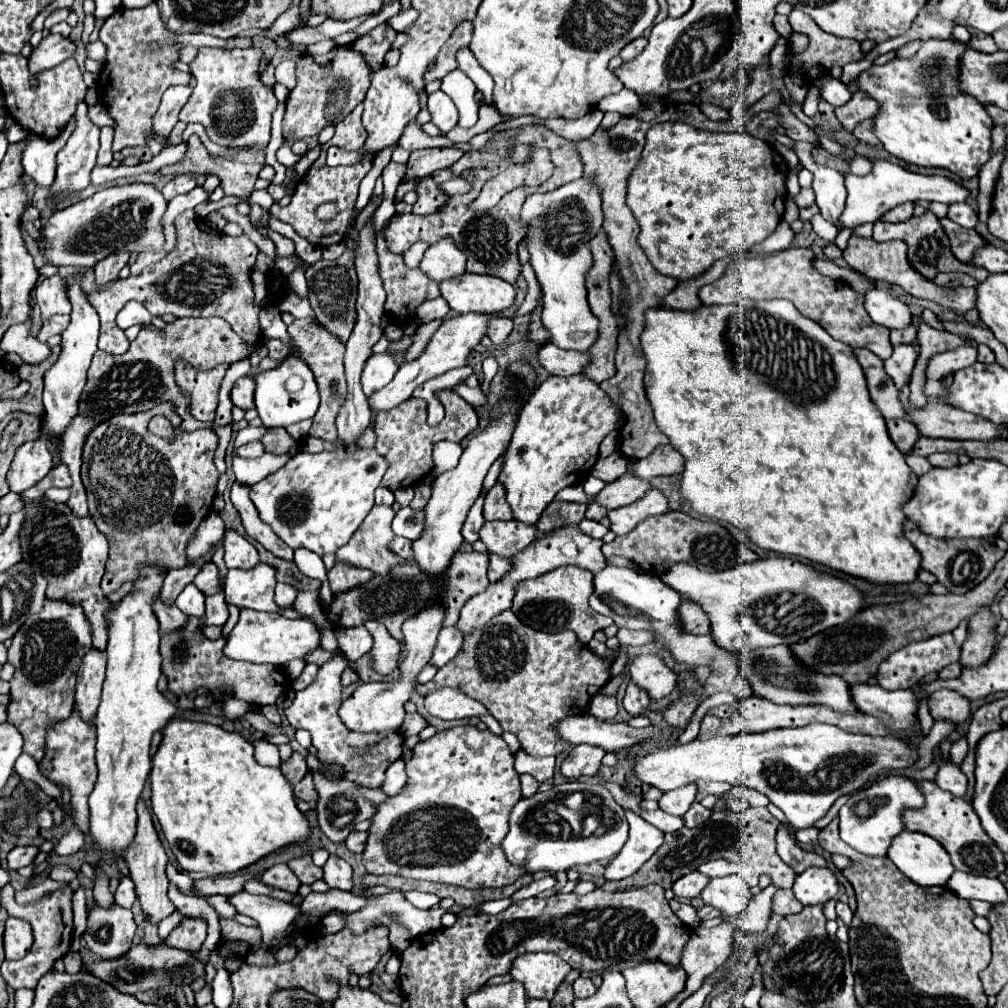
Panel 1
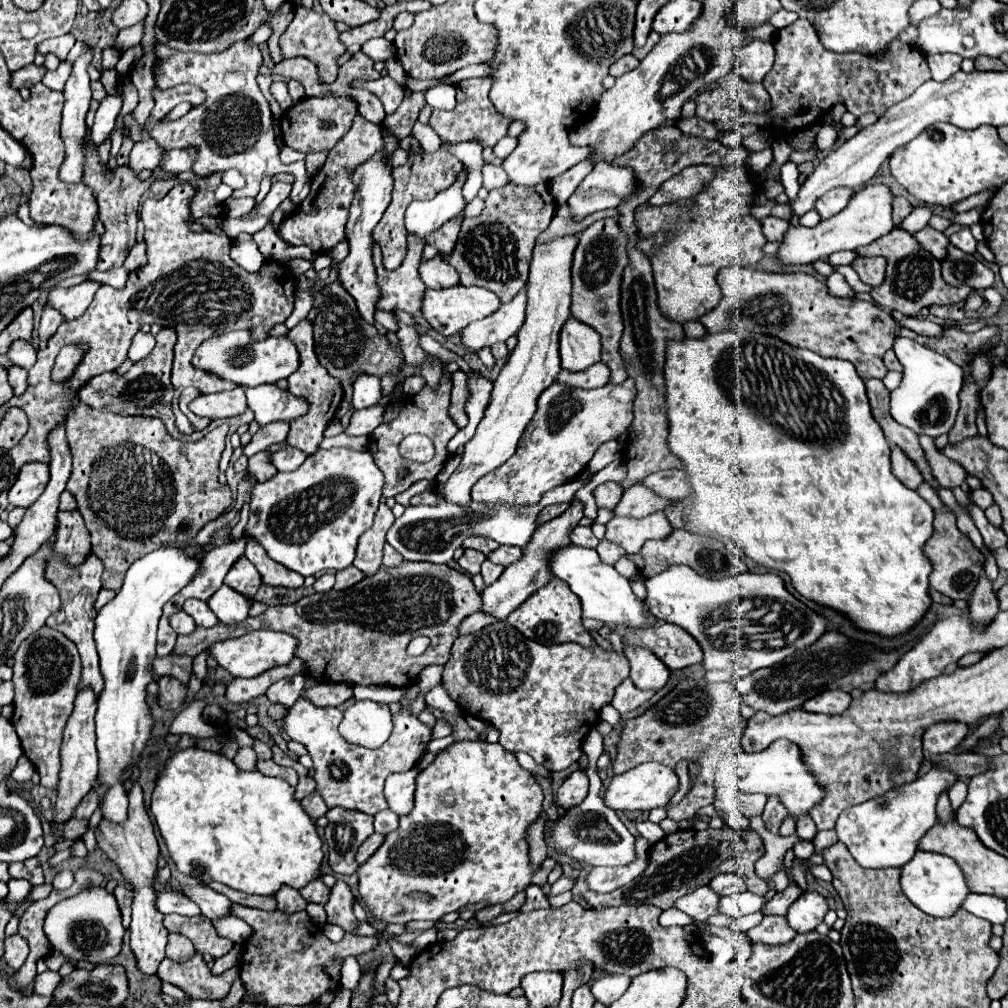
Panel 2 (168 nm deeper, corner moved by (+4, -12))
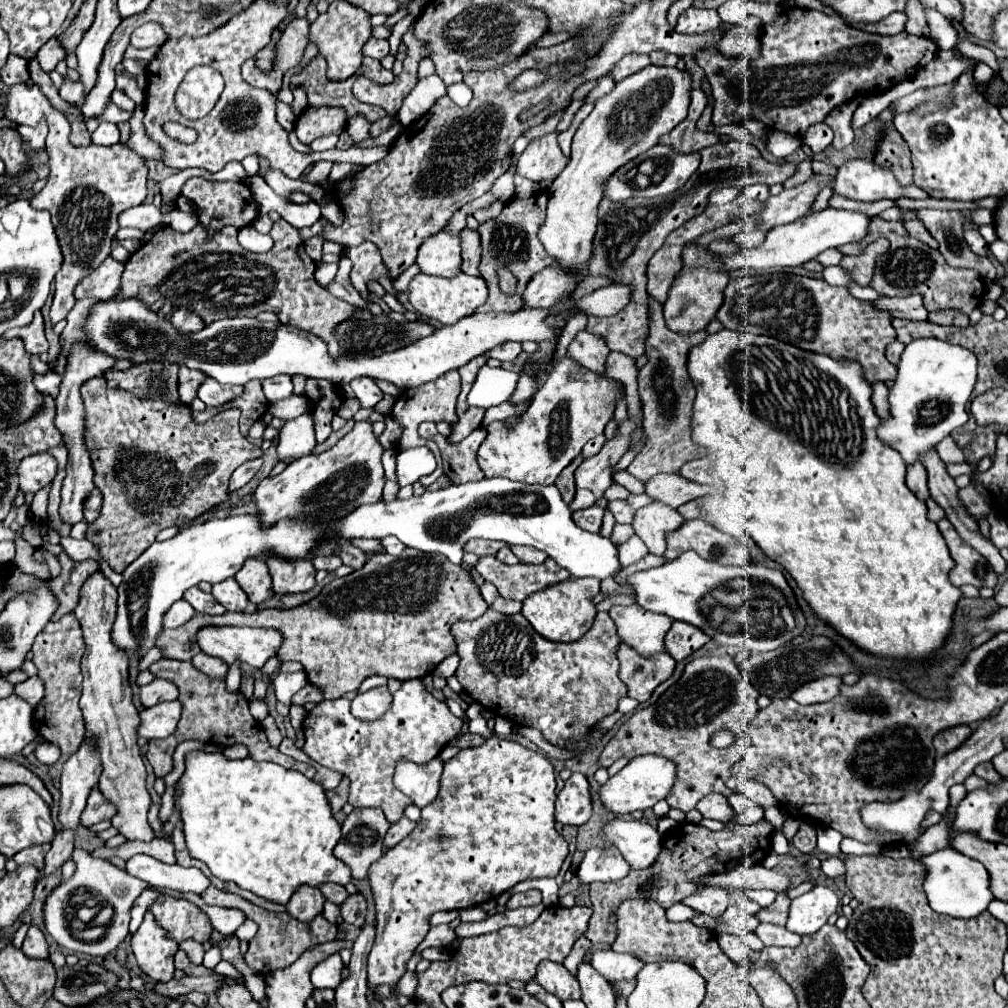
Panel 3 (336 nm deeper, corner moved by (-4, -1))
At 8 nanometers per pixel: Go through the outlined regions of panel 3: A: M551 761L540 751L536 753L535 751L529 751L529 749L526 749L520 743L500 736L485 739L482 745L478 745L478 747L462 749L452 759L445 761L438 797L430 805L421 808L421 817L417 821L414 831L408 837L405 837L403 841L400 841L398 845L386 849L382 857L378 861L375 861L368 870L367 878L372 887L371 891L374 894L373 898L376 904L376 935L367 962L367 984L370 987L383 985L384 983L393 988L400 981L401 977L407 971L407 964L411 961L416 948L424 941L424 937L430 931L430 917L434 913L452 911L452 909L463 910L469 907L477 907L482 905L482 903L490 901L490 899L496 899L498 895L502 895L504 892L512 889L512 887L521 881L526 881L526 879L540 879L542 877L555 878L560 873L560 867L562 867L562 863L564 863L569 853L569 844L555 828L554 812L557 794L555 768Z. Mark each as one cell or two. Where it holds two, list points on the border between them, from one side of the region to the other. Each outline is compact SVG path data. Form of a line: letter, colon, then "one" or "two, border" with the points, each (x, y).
A: one

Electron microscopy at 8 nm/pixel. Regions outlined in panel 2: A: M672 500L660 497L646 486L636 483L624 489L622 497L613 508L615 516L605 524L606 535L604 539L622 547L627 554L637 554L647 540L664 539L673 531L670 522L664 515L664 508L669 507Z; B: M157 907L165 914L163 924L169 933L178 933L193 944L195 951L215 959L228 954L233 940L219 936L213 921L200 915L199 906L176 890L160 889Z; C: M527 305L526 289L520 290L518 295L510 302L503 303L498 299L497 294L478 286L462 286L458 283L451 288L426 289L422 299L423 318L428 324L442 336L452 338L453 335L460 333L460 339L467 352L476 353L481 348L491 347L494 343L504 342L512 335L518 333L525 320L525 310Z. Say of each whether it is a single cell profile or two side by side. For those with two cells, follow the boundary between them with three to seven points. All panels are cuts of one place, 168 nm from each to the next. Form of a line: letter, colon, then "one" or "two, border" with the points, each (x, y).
A: two, border (662, 511), (656, 510), (643, 517), (615, 515)
B: two, border (165, 915), (173, 912), (187, 916), (199, 915)
C: two, border (502, 302), (495, 311), (480, 319), (471, 321), (460, 332)

